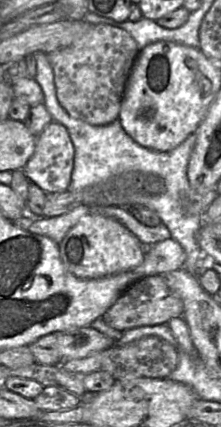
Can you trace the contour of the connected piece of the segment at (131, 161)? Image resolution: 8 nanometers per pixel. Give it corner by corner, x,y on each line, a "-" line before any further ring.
35,52
36,76
35,80
41,86
44,93
44,105
50,113
52,120
64,125
70,135
74,146
74,165
71,176
70,190
78,191
108,180
109,178
131,172
141,172
147,175
160,177
165,183
165,192
151,195
148,207
154,210
161,222
170,231
171,237
183,248
186,259
183,269
195,275
195,265
200,256
198,233
203,226
200,215
188,213
189,204
193,202
193,196
205,194
195,193
189,184
187,169
191,155
196,145
196,132
191,134
184,142
171,151
159,152
145,148
135,142
123,129
119,119
100,126
93,126
71,117
61,106
56,95
54,72
49,62
47,53

